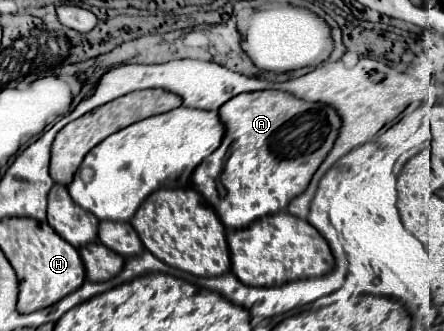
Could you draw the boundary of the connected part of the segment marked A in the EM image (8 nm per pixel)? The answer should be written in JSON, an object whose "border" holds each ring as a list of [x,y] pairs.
{"border":[[[255,91],[237,95],[219,107],[219,119],[225,125],[223,143],[197,165],[191,175],[191,183],[193,189],[201,193],[217,211],[227,229],[241,229],[259,217],[279,213],[291,199],[301,195],[321,161],[331,151],[341,127],[341,119],[333,107],[301,101],[283,91]]]}

